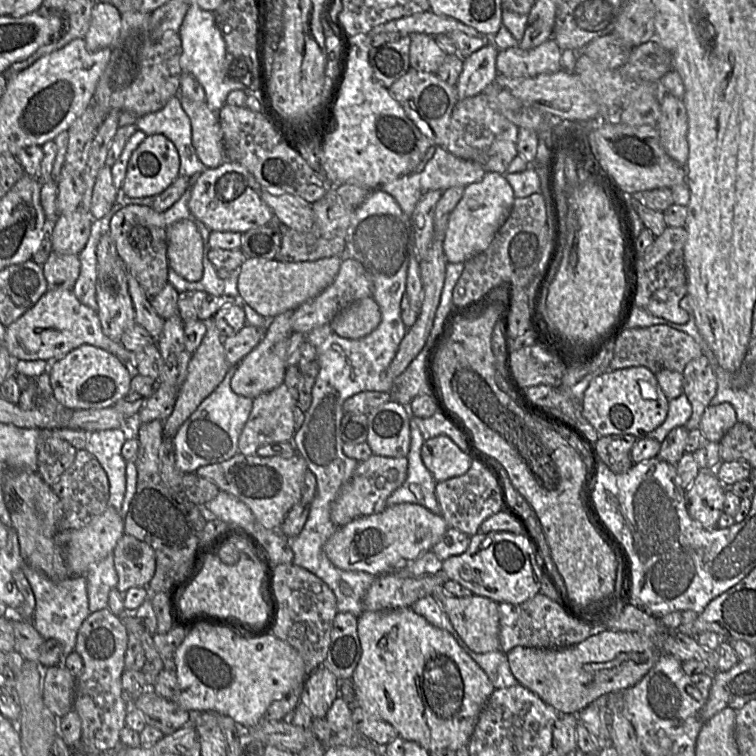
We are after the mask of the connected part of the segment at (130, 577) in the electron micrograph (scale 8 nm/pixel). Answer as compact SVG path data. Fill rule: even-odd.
M124 534L113 552L118 575L116 589L125 593L133 587L147 587L156 568L155 553L147 543Z

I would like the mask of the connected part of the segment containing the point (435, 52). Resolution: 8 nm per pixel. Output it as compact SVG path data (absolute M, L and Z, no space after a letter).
M413 33L410 38L410 67L418 71L437 73L446 54L437 44L435 37L423 33Z

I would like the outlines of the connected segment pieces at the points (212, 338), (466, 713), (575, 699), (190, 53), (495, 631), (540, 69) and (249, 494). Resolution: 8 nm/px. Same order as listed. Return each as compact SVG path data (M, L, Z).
M213 317L205 321L205 323L206 334L197 350L192 354L187 376L178 392L173 411L163 422L163 439L173 438L181 425L200 403L217 388L230 368L225 357L223 339L214 323Z
M410 607L363 611L357 618L360 660L352 674L355 703L364 711L391 724L404 741L414 741L427 751L467 746L479 715L494 687L485 671L448 631L429 623Z
M597 628L591 636L573 646L541 649L517 646L506 653L509 667L518 684L536 694L559 714L577 714L602 695L634 686L654 666L662 651L643 634Z
M190 5L178 32L182 53L180 67L182 72L192 74L205 90L205 102L214 112L219 112L228 94L233 90L233 83L223 77L223 64L226 58L226 44L218 28L213 12Z
M440 584L434 588L431 596L447 614L454 630L469 650L475 653L500 650L498 603L489 598L473 594L455 597L446 593L443 585Z
M550 38L531 50L522 50L518 46L498 51L496 58L497 74L506 78L531 78L541 74L551 74L562 69L562 50Z
M238 452L227 461L199 467L195 473L215 483L243 502L261 526L279 529L286 515L301 499L301 485L308 469L305 460L295 454L290 458L281 456L245 456Z

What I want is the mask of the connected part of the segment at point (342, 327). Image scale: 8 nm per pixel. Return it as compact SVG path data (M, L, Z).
M373 297L358 300L342 309L331 321L334 333L346 339L360 339L380 323L381 313Z

